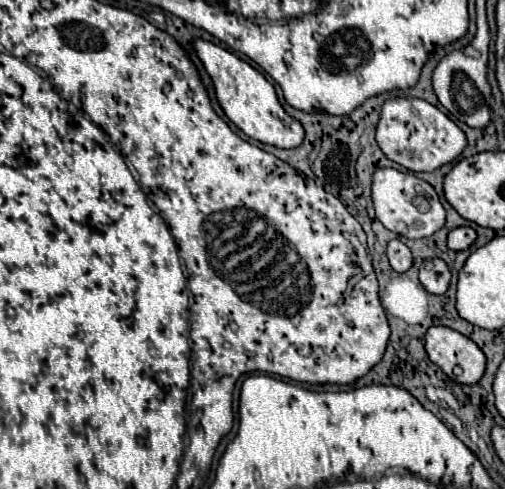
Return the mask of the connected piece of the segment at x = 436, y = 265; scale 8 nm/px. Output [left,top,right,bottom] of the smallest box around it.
[419,259,451,295]

